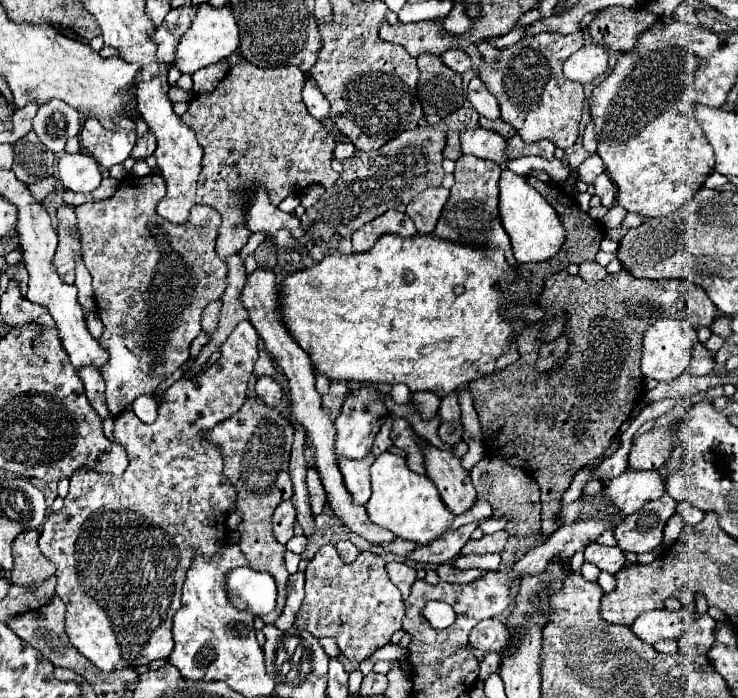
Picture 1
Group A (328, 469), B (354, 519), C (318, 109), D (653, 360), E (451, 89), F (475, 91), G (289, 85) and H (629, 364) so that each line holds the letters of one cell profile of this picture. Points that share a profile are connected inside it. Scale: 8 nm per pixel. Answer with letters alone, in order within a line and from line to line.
A B
C
D
E
F
G
H

